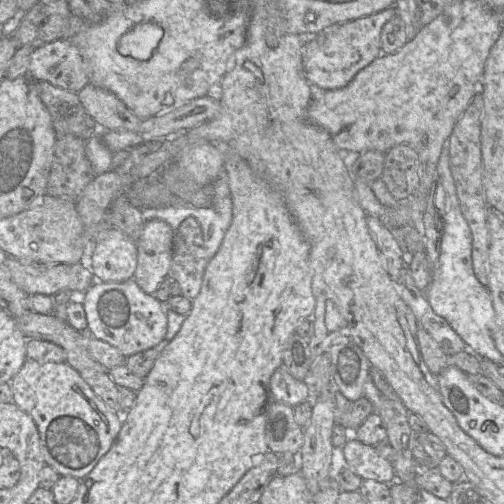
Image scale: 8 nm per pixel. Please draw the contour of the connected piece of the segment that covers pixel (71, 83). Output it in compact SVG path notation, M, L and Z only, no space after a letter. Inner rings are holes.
M58 39L34 49L28 75L35 81L49 82L53 86L78 93L89 82L89 69L79 48L69 39Z

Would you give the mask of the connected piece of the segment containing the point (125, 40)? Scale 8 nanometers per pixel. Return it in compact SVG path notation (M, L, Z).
M143 23L135 26L118 41L118 52L123 56L147 61L163 38L163 29L154 23Z

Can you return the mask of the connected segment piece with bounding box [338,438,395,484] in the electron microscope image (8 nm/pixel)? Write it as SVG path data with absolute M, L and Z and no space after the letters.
M349 438L339 452L339 464L346 465L363 480L390 484L395 481L392 464L379 456L374 447Z

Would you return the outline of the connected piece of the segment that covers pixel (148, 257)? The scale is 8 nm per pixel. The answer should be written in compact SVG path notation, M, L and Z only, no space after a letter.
M152 219L144 223L141 236L137 241L137 268L134 279L147 294L154 295L159 284L168 276L172 262L174 236L175 231L163 220Z

